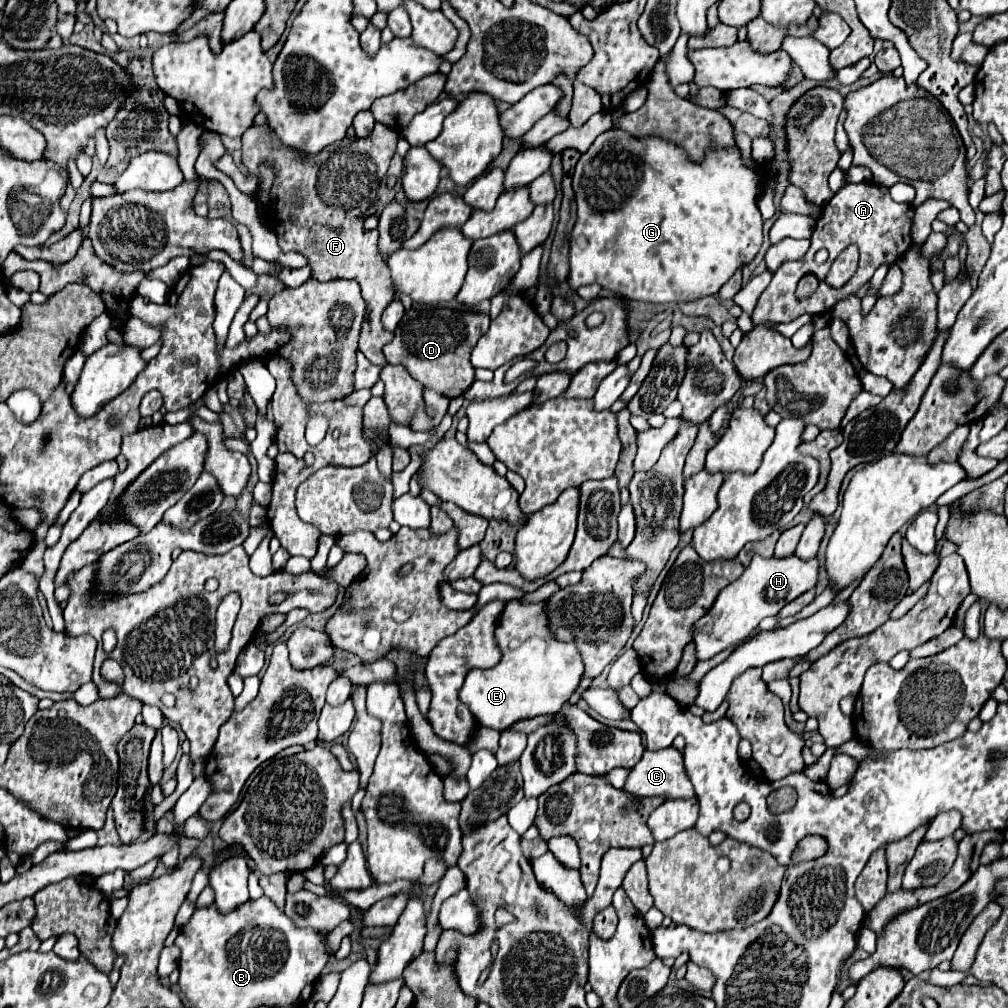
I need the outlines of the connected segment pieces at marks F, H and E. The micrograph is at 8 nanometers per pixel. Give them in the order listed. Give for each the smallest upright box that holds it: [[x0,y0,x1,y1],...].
[[242,117,398,367],[694,555,818,659],[460,601,584,731]]

